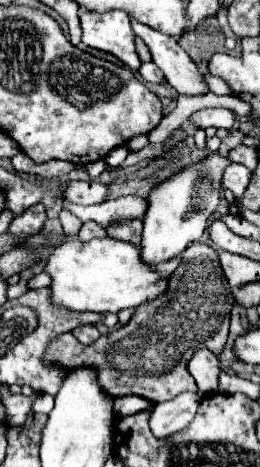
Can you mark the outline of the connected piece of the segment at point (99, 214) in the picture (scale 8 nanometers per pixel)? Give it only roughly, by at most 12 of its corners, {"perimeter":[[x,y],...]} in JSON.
{"perimeter":[[126,195],[82,207],[64,201],[82,223],[102,227],[142,219],[146,199]]}

